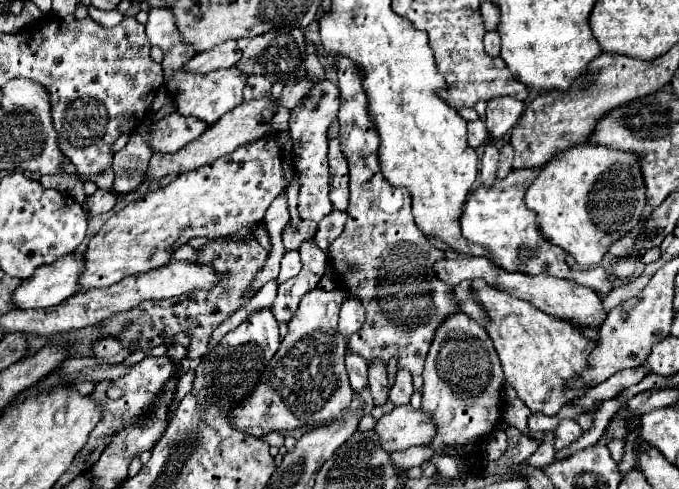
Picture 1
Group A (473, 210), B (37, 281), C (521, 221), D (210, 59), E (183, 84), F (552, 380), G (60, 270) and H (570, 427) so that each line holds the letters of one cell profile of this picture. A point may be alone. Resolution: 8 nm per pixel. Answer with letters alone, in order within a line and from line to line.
A C
B G
D
E
F
H

